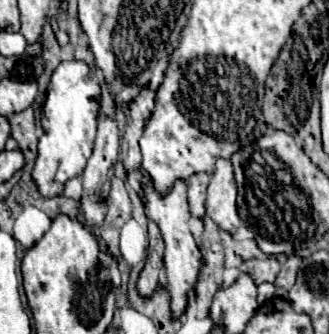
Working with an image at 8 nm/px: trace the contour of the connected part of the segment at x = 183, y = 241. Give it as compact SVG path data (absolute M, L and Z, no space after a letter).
M146 178L144 190L146 190L144 194L146 194L146 208L148 208L146 214L160 226L162 238L166 242L166 252L164 252L164 264L166 264L166 274L168 274L166 288L172 298L172 312L174 312L174 316L180 316L188 304L188 292L196 284L196 276L198 276L200 262L202 262L200 250L198 250L198 246L192 238L192 232L188 228L190 212L188 212L188 202L186 202L186 182L176 180L166 194L160 194L156 190L154 182L150 178Z

